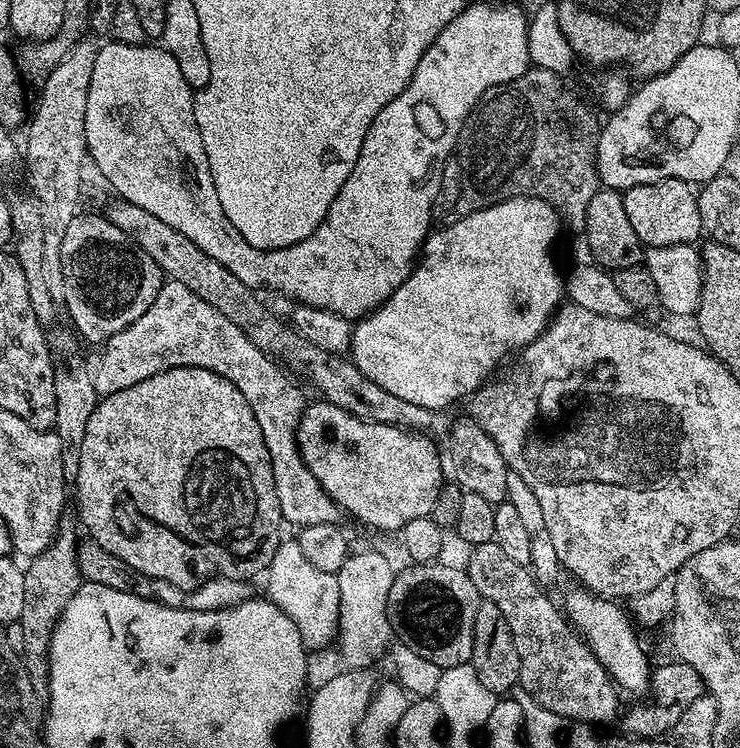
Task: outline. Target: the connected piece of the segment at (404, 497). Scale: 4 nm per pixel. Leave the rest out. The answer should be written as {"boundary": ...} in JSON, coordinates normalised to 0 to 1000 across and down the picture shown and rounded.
{"boundary":[[[428,533],[428,540],[418,539],[405,556],[405,570],[400,574],[400,587],[405,595],[405,610],[412,623],[430,639],[435,655],[441,655],[455,680],[472,684],[481,695],[509,706],[514,711],[539,713],[551,698],[572,690],[582,691],[586,671],[603,646],[603,626],[595,622],[597,604],[589,600],[591,590],[577,580],[550,572],[527,570],[516,564],[500,564],[473,555],[468,548]]]}

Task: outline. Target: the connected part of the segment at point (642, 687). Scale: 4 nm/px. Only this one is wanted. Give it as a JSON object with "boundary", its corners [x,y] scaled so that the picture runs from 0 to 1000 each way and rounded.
{"boundary":[[[782,789],[784,791],[773,791],[768,797],[768,813],[765,811],[766,825],[782,845],[791,861],[808,880],[808,885],[822,897],[828,914],[843,920],[849,925],[870,925],[874,926],[878,920],[878,886],[876,888],[876,877],[870,873],[870,866],[865,862],[865,856],[859,852],[861,841],[857,838],[855,830],[851,828],[850,820],[836,813],[834,803],[827,799],[807,797],[804,791],[793,789]]]}

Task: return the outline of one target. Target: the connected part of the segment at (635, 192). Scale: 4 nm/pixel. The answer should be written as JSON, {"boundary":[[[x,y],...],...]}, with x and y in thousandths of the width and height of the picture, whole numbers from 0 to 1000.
{"boundary":[[[900,238],[868,249],[845,251],[841,261],[846,275],[846,287],[851,291],[851,302],[857,302],[857,313],[862,313],[866,328],[888,332],[912,326],[941,326],[945,322],[945,316],[949,316],[949,291],[943,286],[943,257],[930,242]]]}

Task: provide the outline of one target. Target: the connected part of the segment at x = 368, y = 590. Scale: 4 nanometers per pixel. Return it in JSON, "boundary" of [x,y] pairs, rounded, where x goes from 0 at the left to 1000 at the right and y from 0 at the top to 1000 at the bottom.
{"boundary":[[[481,738],[454,766],[457,794],[459,795],[459,837],[449,857],[438,866],[415,873],[418,921],[441,917],[461,901],[473,901],[473,896],[501,894],[503,886],[514,876],[526,870],[532,856],[530,833],[524,830],[524,795],[535,765],[530,754],[514,738]]]}

